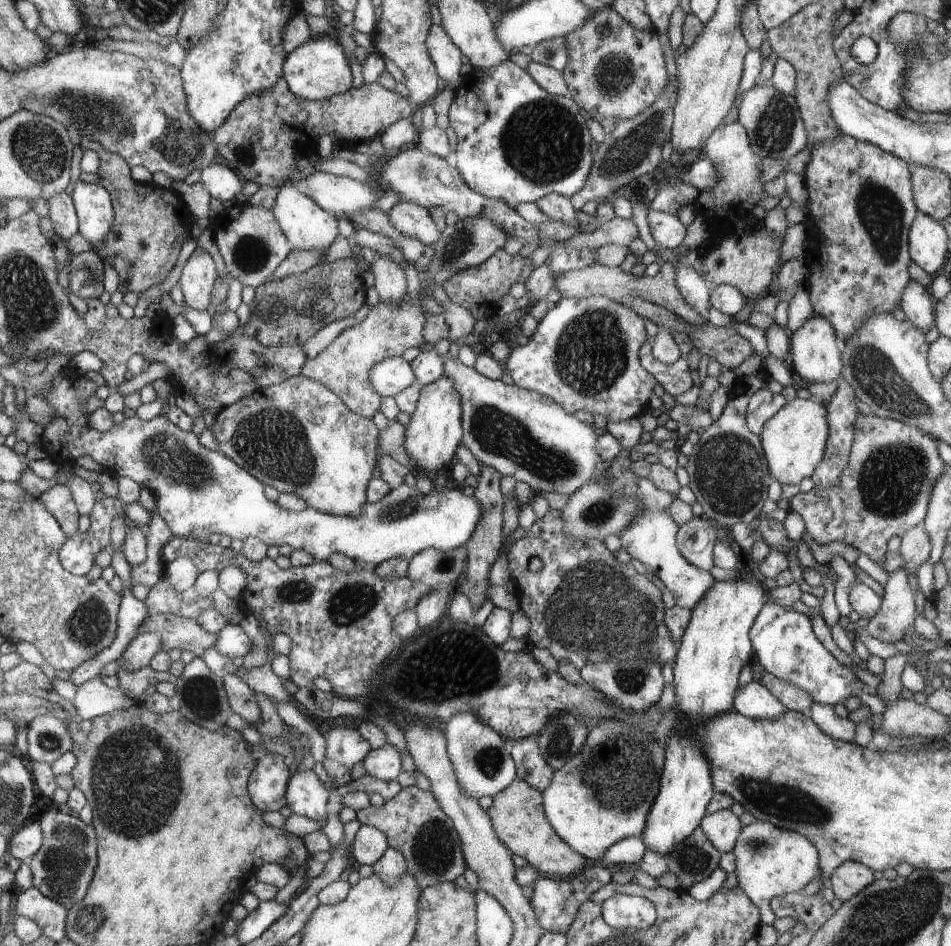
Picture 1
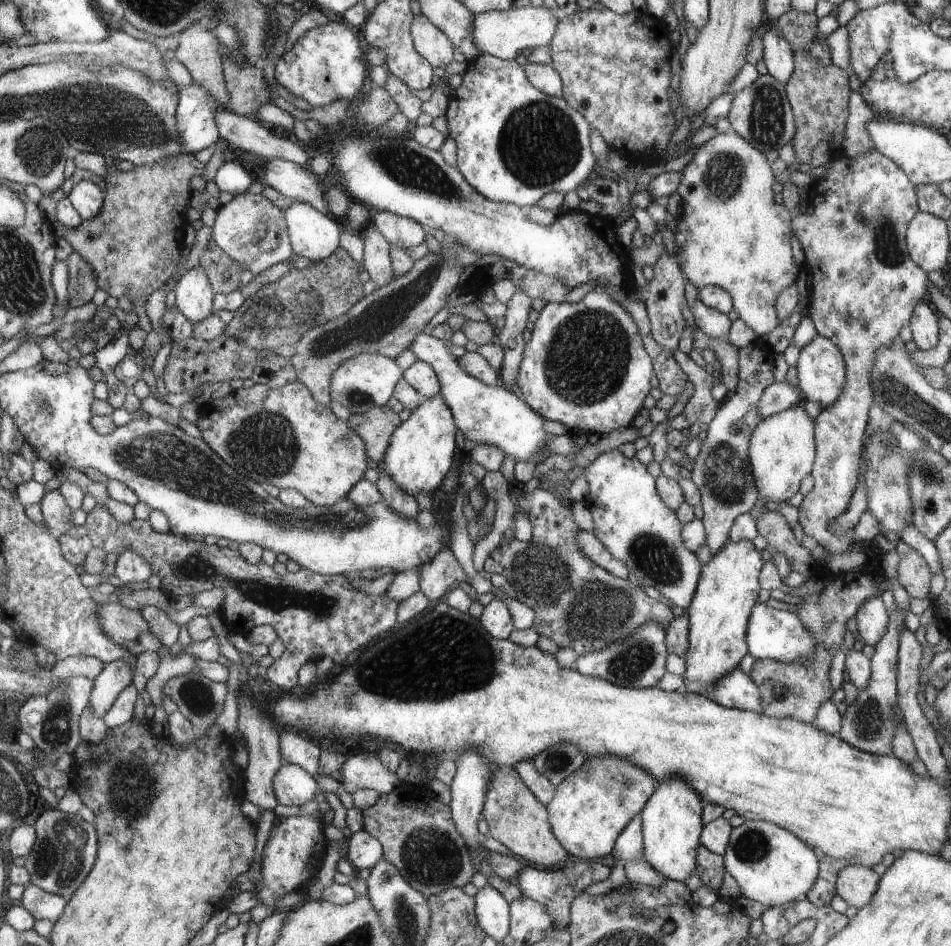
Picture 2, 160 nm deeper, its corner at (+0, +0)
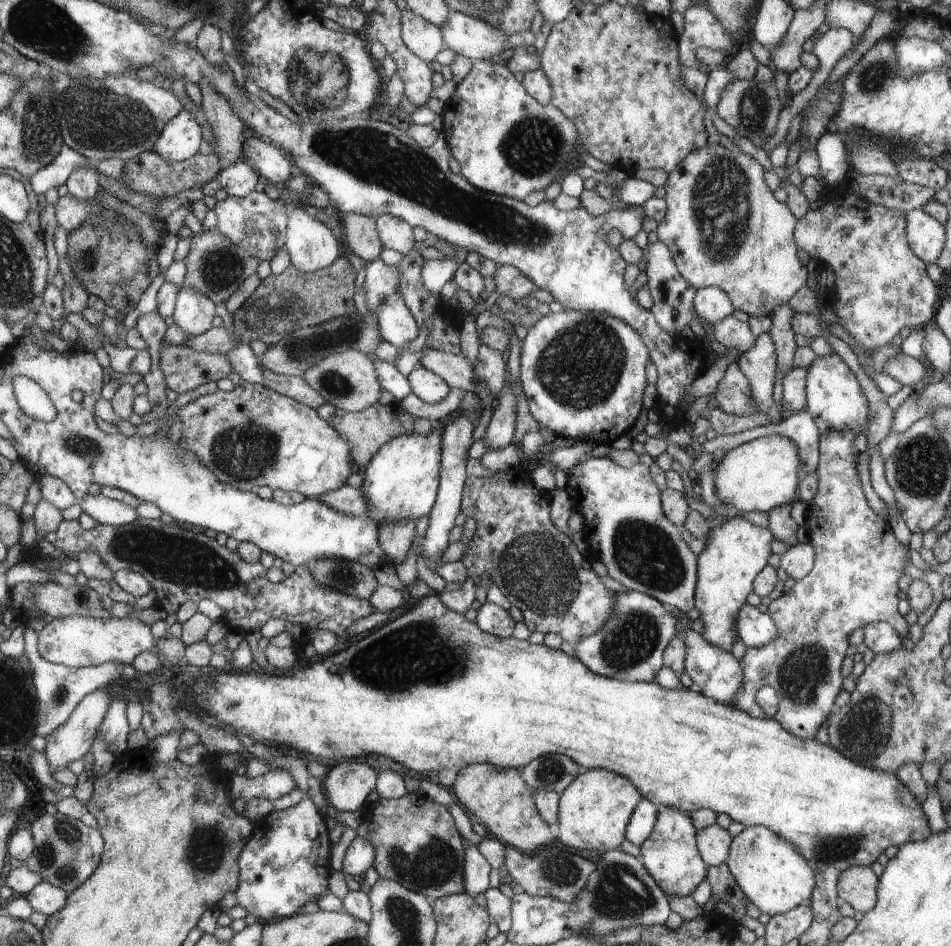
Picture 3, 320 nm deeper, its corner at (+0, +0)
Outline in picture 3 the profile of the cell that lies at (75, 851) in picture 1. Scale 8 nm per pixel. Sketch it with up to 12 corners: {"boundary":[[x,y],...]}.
{"boundary":[[46,813],[26,866],[68,895],[91,878],[102,833]]}

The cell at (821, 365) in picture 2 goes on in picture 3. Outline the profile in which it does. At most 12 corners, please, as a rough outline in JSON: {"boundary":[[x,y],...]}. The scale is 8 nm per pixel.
{"boundary":[[836,352],[808,368],[805,409],[820,434],[869,422],[869,403]]}

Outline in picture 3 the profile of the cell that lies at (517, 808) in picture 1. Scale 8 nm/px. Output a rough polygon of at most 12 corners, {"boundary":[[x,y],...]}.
{"boundary":[[474,763],[449,791],[489,836],[556,843],[517,769]]}

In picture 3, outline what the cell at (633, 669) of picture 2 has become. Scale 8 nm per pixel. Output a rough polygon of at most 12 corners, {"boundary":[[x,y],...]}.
{"boundary":[[620,591],[615,611],[574,645],[589,669],[653,680],[677,636],[659,600]]}

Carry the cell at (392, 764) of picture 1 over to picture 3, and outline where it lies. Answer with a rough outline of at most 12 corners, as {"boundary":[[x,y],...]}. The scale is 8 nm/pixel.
{"boundary":[[345,761],[321,778],[328,804],[358,810],[376,786],[376,772]]}

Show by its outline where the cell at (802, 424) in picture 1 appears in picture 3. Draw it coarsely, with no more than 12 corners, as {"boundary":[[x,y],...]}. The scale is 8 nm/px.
{"boundary":[[781,434],[729,450],[715,466],[722,505],[792,503],[799,450]]}

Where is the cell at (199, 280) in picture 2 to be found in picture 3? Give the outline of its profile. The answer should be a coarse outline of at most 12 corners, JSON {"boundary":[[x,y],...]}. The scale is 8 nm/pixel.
{"boundary":[[184,284],[171,314],[189,335],[210,330],[214,301]]}

